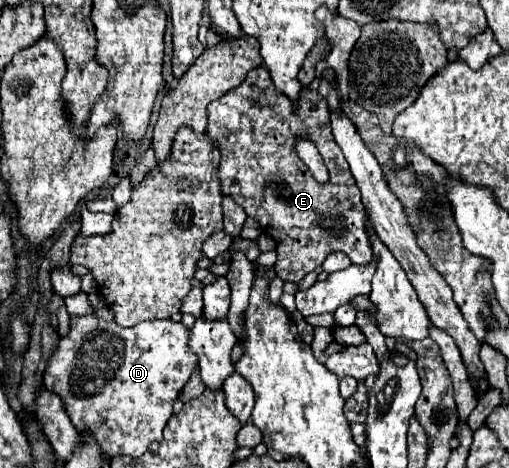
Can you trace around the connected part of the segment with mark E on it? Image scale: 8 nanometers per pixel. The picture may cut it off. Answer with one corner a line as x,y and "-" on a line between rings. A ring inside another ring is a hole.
264,67
252,69
240,87
208,105
206,135
216,141
222,153
218,169
222,193
244,207
246,215
254,217
262,231
276,241
278,261
274,269
280,279
292,283
302,281
332,251
346,253
356,265
372,259
372,243
364,235
366,211
360,201
360,191
344,153
332,137
328,103
320,93
302,87
296,109
284,93
276,91
-
308,127
320,127
320,147
324,149
324,165
330,173
326,183
296,179
294,145
296,137
310,139

